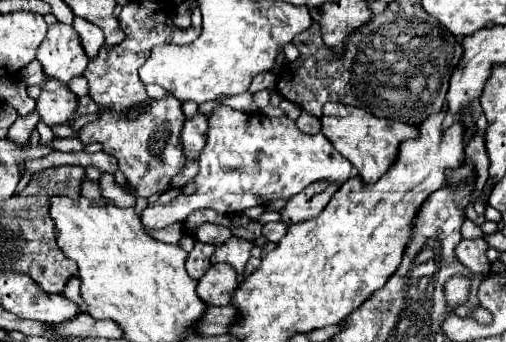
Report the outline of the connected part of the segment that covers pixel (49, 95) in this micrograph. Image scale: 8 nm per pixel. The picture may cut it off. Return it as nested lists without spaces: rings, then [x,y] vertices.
[[[50,78],[36,100],[36,108],[42,116],[42,122],[48,126],[70,124],[78,108],[78,96],[72,94],[66,84]]]

